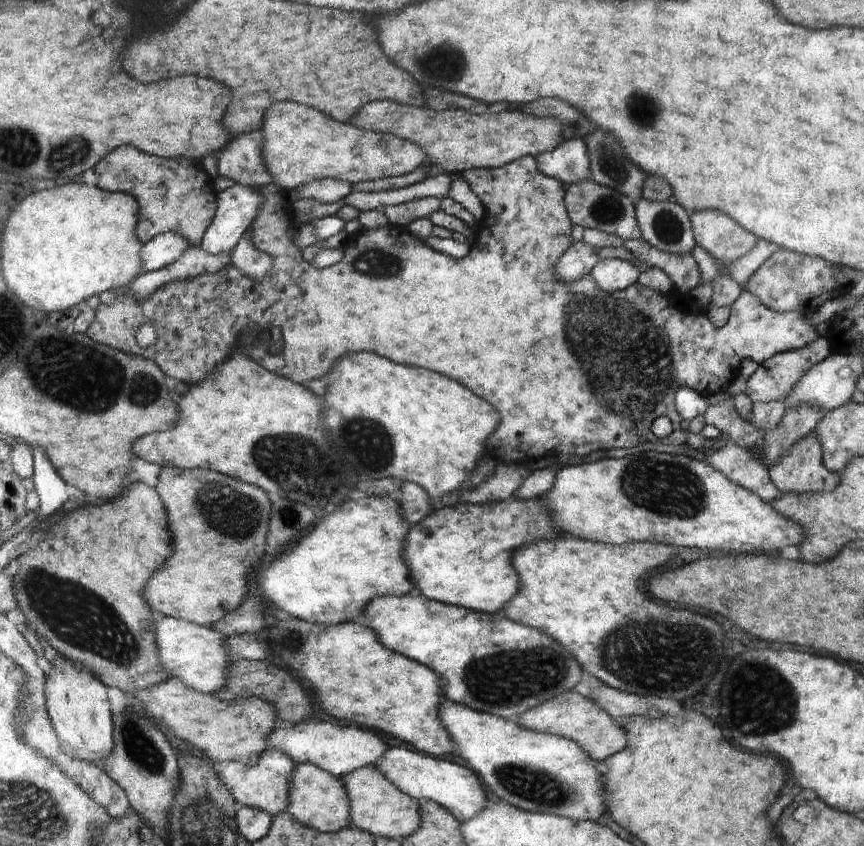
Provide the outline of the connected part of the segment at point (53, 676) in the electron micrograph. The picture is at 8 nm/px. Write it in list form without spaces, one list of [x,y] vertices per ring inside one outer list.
[[[64,654],[60,656],[59,661],[53,664],[45,688],[49,715],[66,750],[74,750],[74,758],[102,764],[117,745],[115,716],[108,698],[108,685],[92,667]]]

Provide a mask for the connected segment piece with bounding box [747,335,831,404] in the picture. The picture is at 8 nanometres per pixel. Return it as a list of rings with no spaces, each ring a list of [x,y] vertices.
[[[818,335],[813,341],[794,350],[787,350],[772,356],[768,361],[759,364],[752,376],[749,376],[747,383],[747,394],[754,404],[769,404],[771,402],[783,403],[797,386],[804,373],[809,371],[814,365],[822,362],[831,354],[829,342],[826,337]]]

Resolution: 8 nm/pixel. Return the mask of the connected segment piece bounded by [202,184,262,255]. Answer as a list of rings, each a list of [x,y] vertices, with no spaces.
[[[237,184],[228,190],[221,191],[219,195],[219,209],[213,225],[205,234],[202,248],[208,254],[221,255],[234,252],[242,234],[249,230],[251,222],[256,217],[257,210],[262,204],[259,191],[253,187],[245,187]]]

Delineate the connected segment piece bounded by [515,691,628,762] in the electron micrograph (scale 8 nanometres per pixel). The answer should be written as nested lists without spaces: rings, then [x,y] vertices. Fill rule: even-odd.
[[[575,691],[562,693],[537,706],[536,709],[522,713],[521,718],[515,722],[533,731],[569,738],[582,746],[591,759],[598,759],[598,762],[604,762],[608,756],[624,750],[628,742],[626,730],[623,729],[621,721],[612,718],[606,709],[597,705],[590,697]]]

